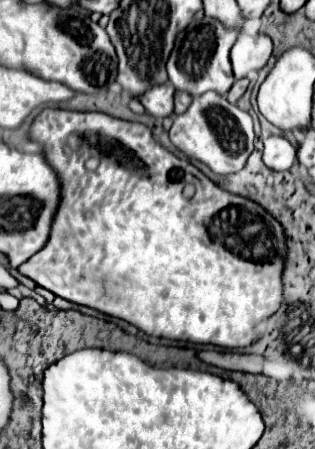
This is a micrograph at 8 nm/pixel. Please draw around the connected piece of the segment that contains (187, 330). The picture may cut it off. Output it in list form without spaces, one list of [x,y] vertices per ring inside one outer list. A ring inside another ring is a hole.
[[[46,108],[34,120],[34,124],[30,128],[30,136],[32,136],[32,140],[46,146],[46,160],[50,160],[50,164],[58,170],[58,176],[62,180],[62,202],[56,212],[56,220],[52,224],[52,232],[50,232],[46,246],[18,268],[20,274],[32,278],[38,286],[50,290],[52,294],[56,294],[64,300],[94,308],[98,312],[104,312],[104,314],[120,318],[120,320],[126,320],[128,324],[136,326],[138,330],[142,330],[148,336],[186,340],[186,342],[194,342],[194,344],[214,344],[214,346],[230,348],[230,350],[246,348],[260,338],[260,332],[256,332],[258,322],[274,316],[284,304],[282,274],[284,274],[284,260],[286,260],[286,248],[274,246],[270,242],[270,214],[260,204],[256,204],[254,200],[248,200],[244,196],[236,196],[228,190],[222,190],[208,176],[204,176],[194,164],[190,164],[190,160],[178,158],[164,146],[156,144],[152,140],[150,130],[138,122],[120,120],[120,118],[114,118],[104,112],[70,112],[70,110]],[[92,148],[110,150],[110,152],[104,152],[98,170],[86,170],[86,160],[92,158]]]

